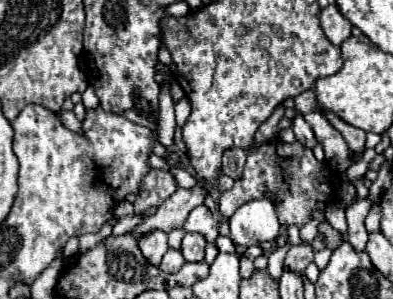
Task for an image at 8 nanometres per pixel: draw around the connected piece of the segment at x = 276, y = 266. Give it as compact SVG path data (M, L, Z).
M286 241L286 245L282 245L282 247L276 247L270 253L270 257L268 257L268 273L274 279L278 279L280 273L282 273L282 269L284 269L284 257L286 257L286 251L288 249L290 249L290 241Z

